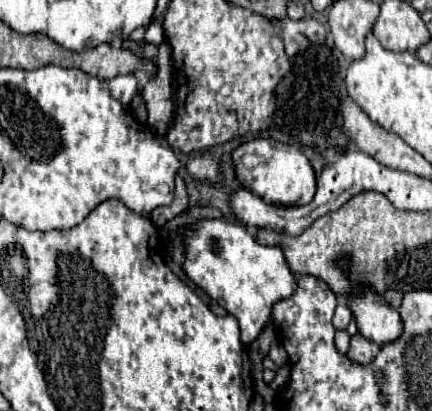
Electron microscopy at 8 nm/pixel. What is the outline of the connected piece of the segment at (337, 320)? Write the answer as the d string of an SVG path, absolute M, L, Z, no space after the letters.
M339 298L339 306L337 306L335 316L333 316L333 326L339 328L339 330L341 330L341 328L347 328L349 322L351 322L351 318L353 318L353 314L351 314L351 310L349 310L347 300L345 300L345 298Z

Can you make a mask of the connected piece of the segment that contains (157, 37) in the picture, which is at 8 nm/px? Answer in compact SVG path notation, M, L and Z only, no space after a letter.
M151 22L151 26L145 32L145 40L161 44L161 40L163 40L163 24L161 22Z

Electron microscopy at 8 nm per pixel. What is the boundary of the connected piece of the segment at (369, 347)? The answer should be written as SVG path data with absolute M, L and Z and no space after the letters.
M355 334L355 336L351 336L351 348L349 348L347 356L349 356L353 362L369 364L369 362L377 356L379 350L381 350L379 344L375 344L373 340L363 338L361 334Z

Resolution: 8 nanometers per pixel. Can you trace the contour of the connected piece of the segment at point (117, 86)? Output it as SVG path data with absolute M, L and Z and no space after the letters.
M115 76L113 80L109 80L109 90L111 96L115 100L121 100L121 104L125 104L125 108L131 104L133 96L137 94L137 80L135 76Z

